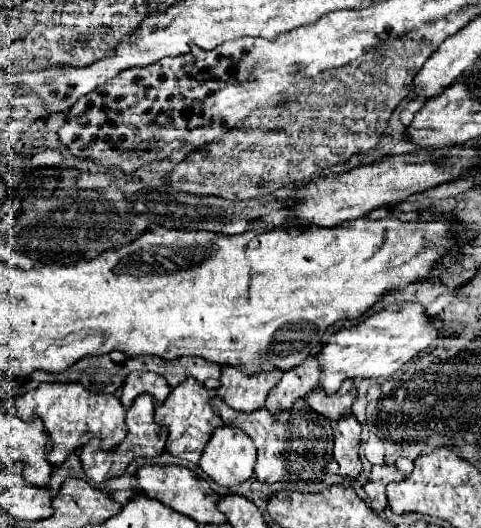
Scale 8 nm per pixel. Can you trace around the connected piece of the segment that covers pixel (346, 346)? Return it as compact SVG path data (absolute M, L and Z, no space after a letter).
M399 302L391 308L383 308L367 316L363 322L351 328L339 330L329 338L319 354L321 388L327 394L333 394L339 390L345 378L391 376L405 362L409 362L413 356L433 344L433 340L439 336L439 324L441 320L429 316L421 304Z

